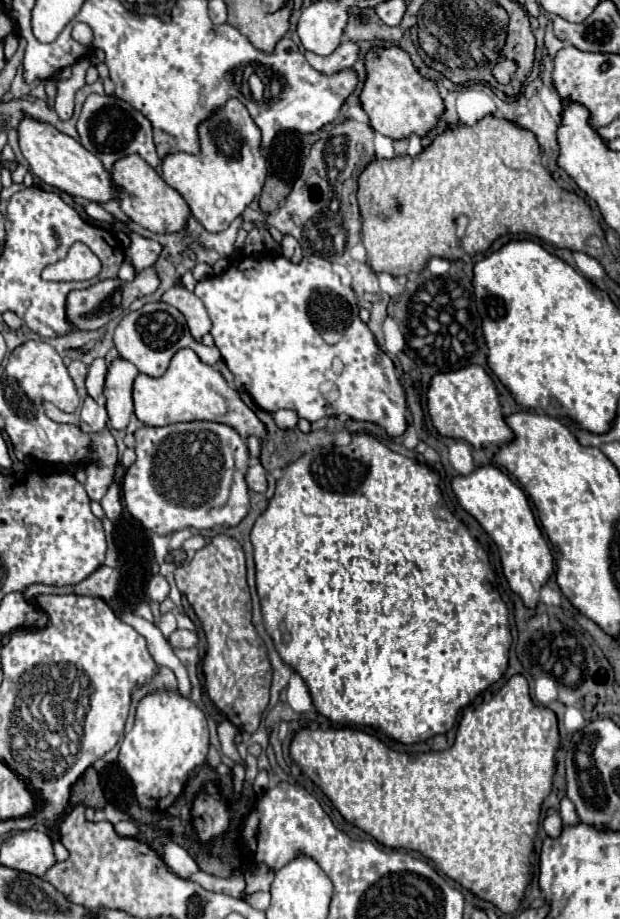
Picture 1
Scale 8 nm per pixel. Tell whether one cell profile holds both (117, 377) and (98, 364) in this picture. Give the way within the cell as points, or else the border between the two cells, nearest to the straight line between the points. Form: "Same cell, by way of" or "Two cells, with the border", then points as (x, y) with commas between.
Two cells, with the border (106, 406), (106, 397), (104, 396), (104, 384), (107, 378), (108, 365)

